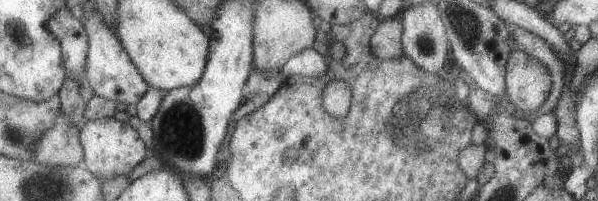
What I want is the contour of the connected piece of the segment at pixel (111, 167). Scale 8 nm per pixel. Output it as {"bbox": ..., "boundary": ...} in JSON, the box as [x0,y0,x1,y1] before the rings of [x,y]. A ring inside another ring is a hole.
{"bbox":[81,117,148,181],"boundary":[[[114,117],[88,120],[81,129],[81,142],[85,149],[86,167],[103,181],[130,176],[146,158],[148,150],[140,133],[127,122]]]}

